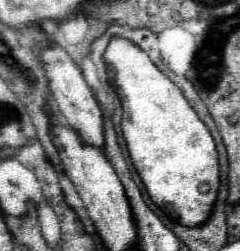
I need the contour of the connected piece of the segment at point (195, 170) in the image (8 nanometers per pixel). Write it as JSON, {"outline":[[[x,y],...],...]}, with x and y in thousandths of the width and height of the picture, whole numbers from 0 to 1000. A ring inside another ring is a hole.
{"outline":[[[471,155],[438,243],[513,418],[504,514],[554,665],[638,809],[771,904],[863,888],[913,769],[913,625],[863,498],[821,466],[754,355],[563,171]]]}

